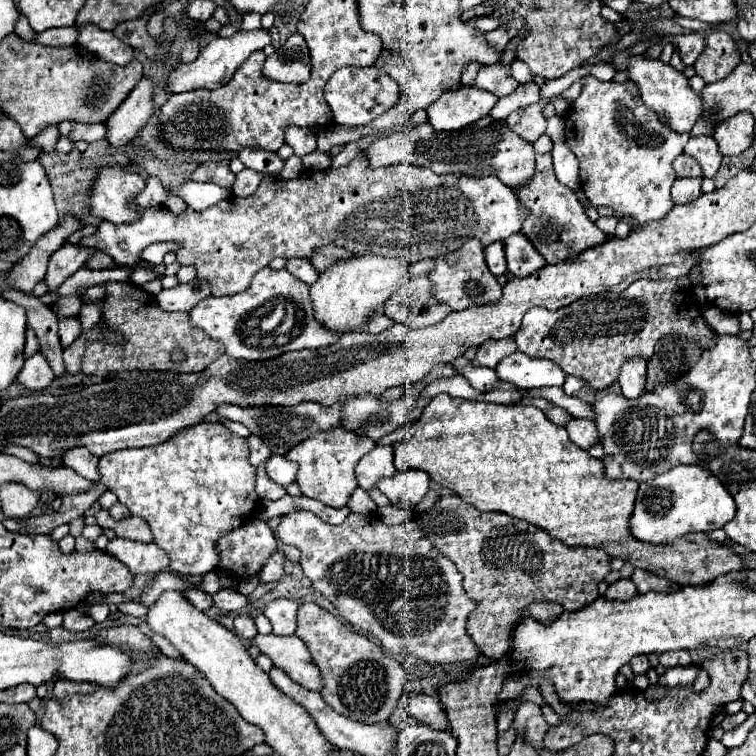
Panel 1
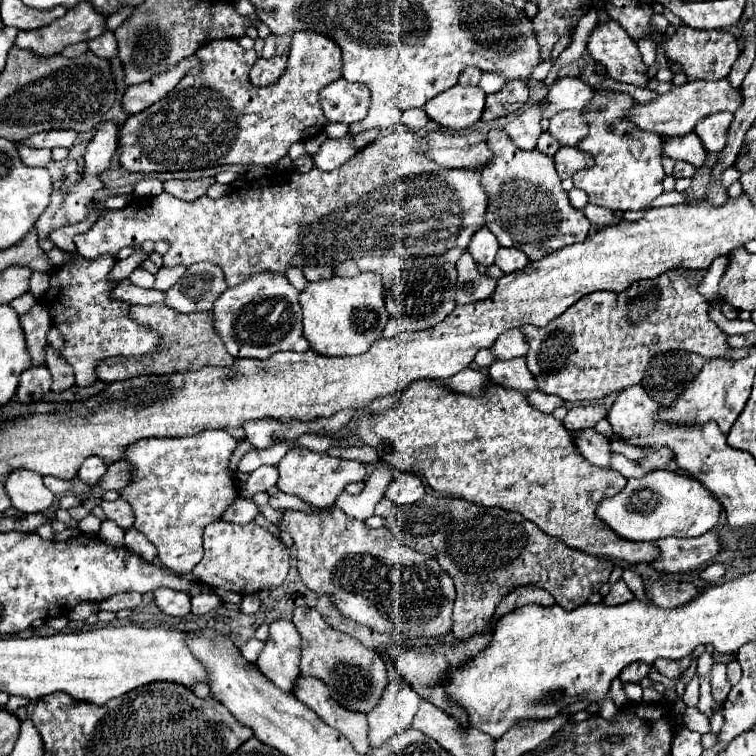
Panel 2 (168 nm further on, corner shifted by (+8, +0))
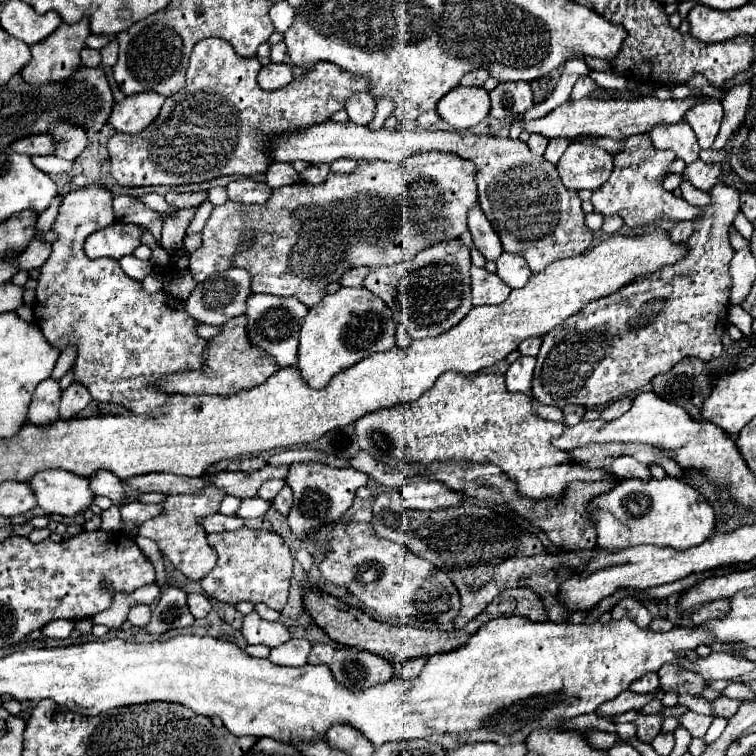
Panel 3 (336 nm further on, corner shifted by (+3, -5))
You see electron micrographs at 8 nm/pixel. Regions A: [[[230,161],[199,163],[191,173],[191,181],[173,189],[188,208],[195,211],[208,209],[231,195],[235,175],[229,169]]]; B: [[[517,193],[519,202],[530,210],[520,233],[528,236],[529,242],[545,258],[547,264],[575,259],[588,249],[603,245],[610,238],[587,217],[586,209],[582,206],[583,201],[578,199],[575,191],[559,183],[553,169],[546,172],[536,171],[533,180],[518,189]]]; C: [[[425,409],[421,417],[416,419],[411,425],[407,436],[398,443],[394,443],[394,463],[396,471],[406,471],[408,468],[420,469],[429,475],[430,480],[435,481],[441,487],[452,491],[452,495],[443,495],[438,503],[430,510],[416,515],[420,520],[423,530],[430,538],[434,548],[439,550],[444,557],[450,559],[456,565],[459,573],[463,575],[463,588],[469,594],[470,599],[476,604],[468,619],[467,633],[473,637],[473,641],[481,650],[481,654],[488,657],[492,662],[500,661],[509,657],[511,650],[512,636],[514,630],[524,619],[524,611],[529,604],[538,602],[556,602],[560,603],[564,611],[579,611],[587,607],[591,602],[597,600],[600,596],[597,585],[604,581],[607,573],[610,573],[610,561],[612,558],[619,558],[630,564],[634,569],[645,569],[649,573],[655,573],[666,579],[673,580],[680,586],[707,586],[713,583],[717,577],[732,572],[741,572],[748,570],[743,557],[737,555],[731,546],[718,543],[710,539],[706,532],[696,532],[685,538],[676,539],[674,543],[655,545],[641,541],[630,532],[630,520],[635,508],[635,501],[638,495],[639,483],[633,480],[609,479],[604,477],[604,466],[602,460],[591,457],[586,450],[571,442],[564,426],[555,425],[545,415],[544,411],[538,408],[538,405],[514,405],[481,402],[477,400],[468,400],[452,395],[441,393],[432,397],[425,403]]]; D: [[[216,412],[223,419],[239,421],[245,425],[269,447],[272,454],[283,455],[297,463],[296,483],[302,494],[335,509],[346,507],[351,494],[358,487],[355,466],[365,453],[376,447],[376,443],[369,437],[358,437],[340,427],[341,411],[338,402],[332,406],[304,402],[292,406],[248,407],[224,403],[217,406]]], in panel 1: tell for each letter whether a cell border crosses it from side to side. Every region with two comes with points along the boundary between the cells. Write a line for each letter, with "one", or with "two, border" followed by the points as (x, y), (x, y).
A: two, border (191, 180), (209, 181), (229, 190)
B: one
C: two, border (453, 494), (478, 510), (504, 512), (524, 519), (566, 544), (598, 547), (612, 557)
D: two, border (339, 427), (335, 426), (332, 429), (316, 430), (293, 446), (284, 456)

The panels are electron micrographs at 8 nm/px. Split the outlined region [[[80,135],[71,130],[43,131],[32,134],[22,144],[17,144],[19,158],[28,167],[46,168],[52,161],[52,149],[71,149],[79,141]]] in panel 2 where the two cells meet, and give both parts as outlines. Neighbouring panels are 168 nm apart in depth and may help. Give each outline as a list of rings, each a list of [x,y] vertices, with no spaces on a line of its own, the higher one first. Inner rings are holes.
[[[71,130],[43,131],[40,134],[32,134],[22,144],[36,149],[71,149],[79,141],[80,135]]]
[[[17,144],[17,152],[19,152],[21,161],[28,167],[46,168],[48,163],[52,161],[52,150],[50,149],[36,149]]]

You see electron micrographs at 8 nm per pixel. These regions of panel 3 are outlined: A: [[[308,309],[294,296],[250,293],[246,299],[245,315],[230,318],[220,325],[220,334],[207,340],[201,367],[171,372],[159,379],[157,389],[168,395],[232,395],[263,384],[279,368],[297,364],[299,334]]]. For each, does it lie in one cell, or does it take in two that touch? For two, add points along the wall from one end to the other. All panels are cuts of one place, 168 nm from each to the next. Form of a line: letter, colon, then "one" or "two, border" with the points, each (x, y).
A: two, border (245, 315), (246, 339), (248, 343), (279, 367)

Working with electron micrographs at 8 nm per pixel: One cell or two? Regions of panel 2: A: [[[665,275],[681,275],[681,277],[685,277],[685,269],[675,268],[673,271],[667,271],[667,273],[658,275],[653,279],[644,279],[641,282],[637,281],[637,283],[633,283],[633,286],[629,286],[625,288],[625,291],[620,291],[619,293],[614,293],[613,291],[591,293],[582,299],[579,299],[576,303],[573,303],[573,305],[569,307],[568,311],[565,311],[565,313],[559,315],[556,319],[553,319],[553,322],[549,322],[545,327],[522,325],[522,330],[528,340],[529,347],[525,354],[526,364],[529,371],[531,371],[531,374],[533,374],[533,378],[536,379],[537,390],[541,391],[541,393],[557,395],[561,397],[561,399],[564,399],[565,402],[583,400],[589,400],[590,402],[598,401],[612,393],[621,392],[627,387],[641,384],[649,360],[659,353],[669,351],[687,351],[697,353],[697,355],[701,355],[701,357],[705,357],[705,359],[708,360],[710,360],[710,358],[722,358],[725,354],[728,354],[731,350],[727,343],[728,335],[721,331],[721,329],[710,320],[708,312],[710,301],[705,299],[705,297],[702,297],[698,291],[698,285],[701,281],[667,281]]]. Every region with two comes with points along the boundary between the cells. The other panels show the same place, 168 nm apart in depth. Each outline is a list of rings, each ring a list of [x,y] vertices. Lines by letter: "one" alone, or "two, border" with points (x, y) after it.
A: one

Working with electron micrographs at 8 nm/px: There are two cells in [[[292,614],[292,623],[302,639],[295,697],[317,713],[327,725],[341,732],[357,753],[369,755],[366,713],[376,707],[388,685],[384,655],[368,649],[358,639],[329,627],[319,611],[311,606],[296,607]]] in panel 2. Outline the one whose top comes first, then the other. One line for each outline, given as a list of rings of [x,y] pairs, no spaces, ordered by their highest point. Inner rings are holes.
[[[311,606],[296,607],[292,614],[292,623],[302,639],[300,675],[325,683],[331,697],[342,707],[350,711],[370,713],[388,685],[384,655],[368,649],[358,639],[329,627],[319,611]]]
[[[298,676],[295,697],[312,709],[327,725],[349,740],[357,753],[369,755],[369,725],[366,714],[350,711],[331,697],[325,683],[313,677]]]

